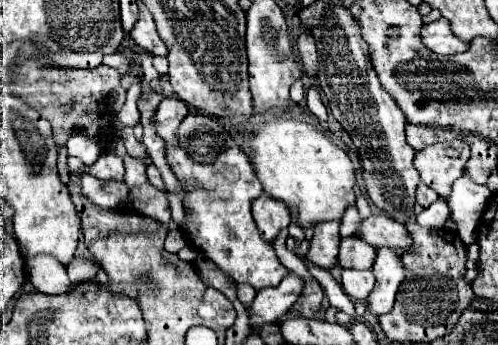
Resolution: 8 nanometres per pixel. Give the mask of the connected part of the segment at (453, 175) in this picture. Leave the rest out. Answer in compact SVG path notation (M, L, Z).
M454 140L450 144L440 142L416 152L414 166L428 188L438 192L440 198L448 198L454 180L464 174L468 158L470 146L464 140Z

